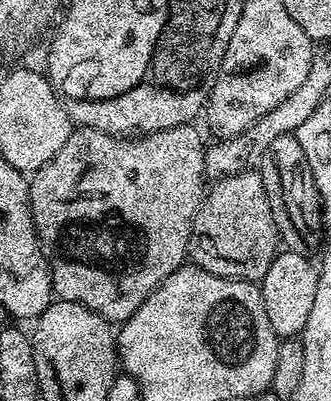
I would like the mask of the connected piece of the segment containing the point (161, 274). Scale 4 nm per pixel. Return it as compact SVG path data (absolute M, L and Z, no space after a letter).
M193 125L184 127L172 127L166 131L151 131L138 134L136 137L118 137L109 135L105 131L97 131L93 127L81 127L74 129L71 137L67 137L67 145L47 161L38 171L32 172L29 179L29 204L33 210L33 225L37 229L37 237L46 259L49 260L49 273L53 276L53 293L57 299L75 301L103 318L108 319L114 325L126 323L139 305L153 290L160 285L171 273L175 273L186 262L191 251L193 237L193 219L197 215L197 208L201 206L201 200L207 190L207 178L205 175L206 144L201 144L201 135L193 128Z

